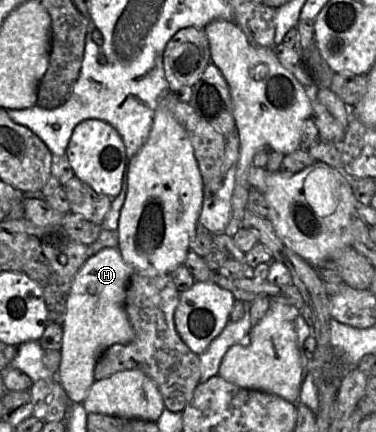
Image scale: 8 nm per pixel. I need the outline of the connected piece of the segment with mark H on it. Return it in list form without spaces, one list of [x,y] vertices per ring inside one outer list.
[[[106,247],[90,256],[73,279],[67,300],[67,311],[63,322],[61,361],[56,377],[66,391],[71,403],[82,403],[95,382],[94,369],[102,352],[117,343],[129,343],[134,337],[125,310],[127,286],[135,270],[128,265],[118,247]]]

